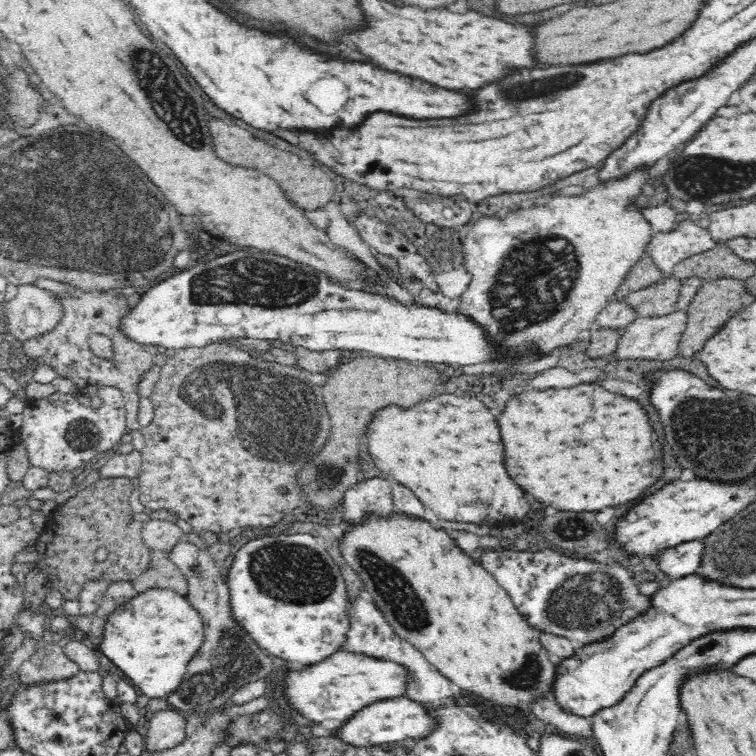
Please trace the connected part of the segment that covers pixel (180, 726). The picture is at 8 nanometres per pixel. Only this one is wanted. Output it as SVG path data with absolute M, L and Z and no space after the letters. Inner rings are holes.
M171 708L161 710L151 715L147 730L147 749L173 748L180 744L186 736L187 720L182 716L182 710Z

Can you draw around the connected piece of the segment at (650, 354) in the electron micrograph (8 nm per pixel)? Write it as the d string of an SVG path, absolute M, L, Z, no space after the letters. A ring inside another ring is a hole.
M676 309L670 314L656 316L638 316L631 325L625 327L624 336L614 352L619 358L644 358L648 360L666 360L681 354L682 336L686 332L689 314L686 310Z

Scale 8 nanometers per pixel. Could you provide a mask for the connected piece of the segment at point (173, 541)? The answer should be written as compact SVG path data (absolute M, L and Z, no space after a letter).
M150 519L142 529L144 543L152 550L169 553L176 544L185 540L185 534L176 523L161 519Z

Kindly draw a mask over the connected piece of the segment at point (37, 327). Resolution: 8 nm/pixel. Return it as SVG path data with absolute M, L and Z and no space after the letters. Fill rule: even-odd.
M20 285L15 296L2 305L6 316L5 331L18 342L50 330L60 316L53 294L32 285Z

